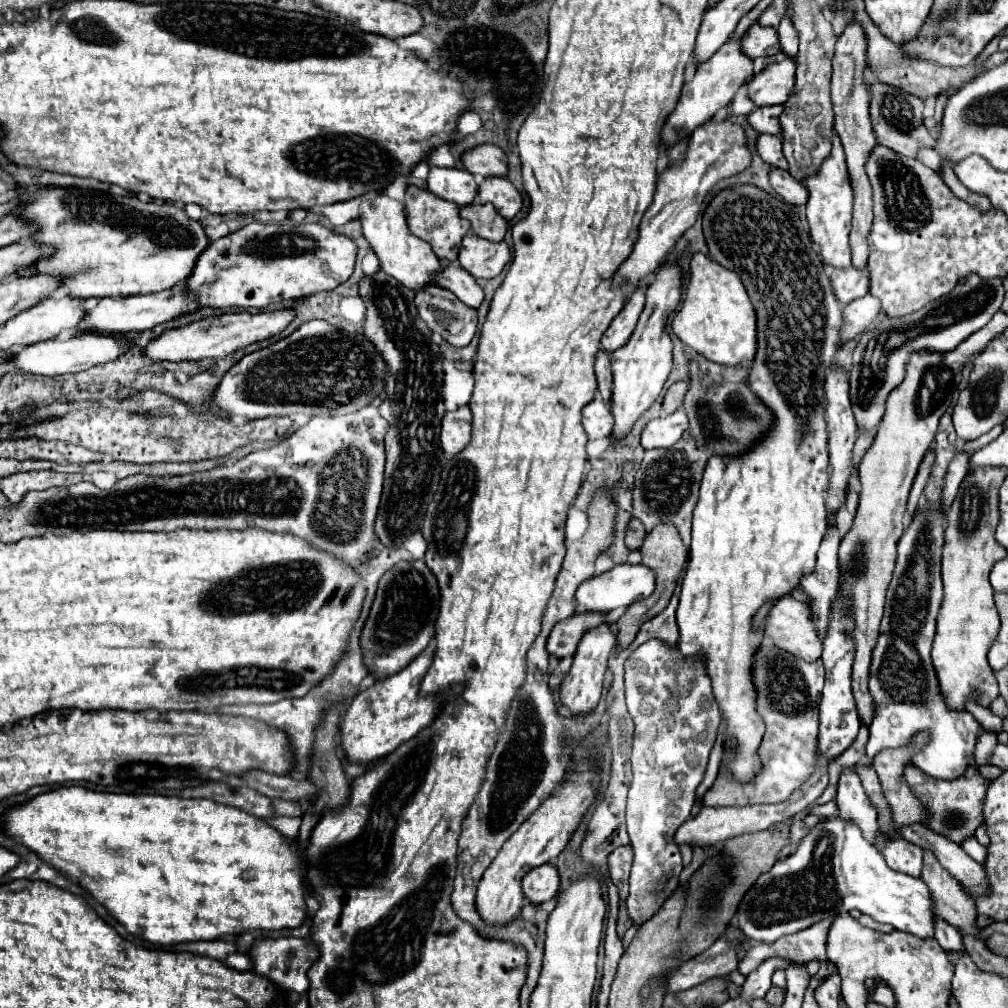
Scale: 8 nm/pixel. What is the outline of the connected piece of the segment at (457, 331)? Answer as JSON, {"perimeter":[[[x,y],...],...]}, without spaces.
{"perimeter":[[[428,285],[416,293],[416,309],[430,331],[436,331],[454,347],[464,347],[476,333],[476,309],[460,303],[460,299],[442,287]]]}

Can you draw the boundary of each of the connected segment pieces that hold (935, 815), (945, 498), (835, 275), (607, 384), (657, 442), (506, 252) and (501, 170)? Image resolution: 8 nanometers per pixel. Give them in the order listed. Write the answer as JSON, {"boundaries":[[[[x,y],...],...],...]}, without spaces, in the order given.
{"boundaries":[[[[910,765],[906,769],[906,781],[908,781],[910,789],[916,793],[916,797],[920,797],[922,803],[926,805],[926,809],[930,811],[930,819],[926,819],[924,823],[928,823],[934,831],[942,833],[944,837],[960,843],[964,837],[972,835],[976,831],[976,827],[984,821],[982,803],[984,803],[984,795],[988,791],[990,781],[980,775],[978,767],[968,767],[966,773],[960,775],[958,779],[944,781],[944,779],[930,777],[928,773]]],[[[958,451],[956,459],[954,459],[954,461],[950,463],[950,467],[948,467],[948,473],[946,473],[946,477],[944,477],[944,487],[942,487],[942,507],[944,507],[944,509],[950,507],[952,499],[956,497],[956,491],[958,491],[962,479],[964,479],[966,473],[968,473],[968,457],[970,457],[970,455],[964,455],[962,451]]],[[[854,267],[846,269],[834,269],[832,271],[832,287],[838,303],[848,305],[850,301],[864,297],[868,293],[868,271],[860,269],[854,271]]],[[[600,349],[596,355],[596,379],[598,379],[598,389],[604,397],[604,403],[608,403],[612,393],[612,369],[610,369],[610,353],[604,349]]],[[[680,409],[672,415],[654,419],[642,431],[640,445],[646,451],[656,449],[656,447],[672,447],[682,437],[682,433],[686,431],[686,425],[688,425],[688,419],[684,417],[684,413]]],[[[468,233],[462,239],[458,261],[472,277],[492,279],[500,275],[504,265],[510,261],[510,249],[506,241],[492,243],[488,239],[480,239],[478,235]]],[[[482,143],[468,149],[462,155],[462,165],[476,177],[490,177],[490,175],[504,177],[508,169],[504,151],[492,143]]]]}

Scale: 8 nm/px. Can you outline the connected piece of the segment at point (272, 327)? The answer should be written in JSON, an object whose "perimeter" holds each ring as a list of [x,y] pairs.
{"perimeter":[[[284,309],[284,311],[262,311],[262,313],[248,313],[248,311],[238,311],[238,313],[224,313],[224,315],[214,315],[214,317],[204,317],[200,321],[194,321],[184,327],[168,329],[162,335],[154,337],[144,349],[144,357],[152,361],[200,361],[206,357],[226,357],[236,349],[242,349],[254,341],[264,341],[268,337],[278,335],[288,327],[288,323],[294,319],[294,311]]]}

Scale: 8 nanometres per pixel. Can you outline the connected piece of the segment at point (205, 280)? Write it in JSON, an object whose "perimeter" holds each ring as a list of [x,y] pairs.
{"perimeter":[[[250,223],[238,231],[232,231],[212,243],[198,255],[196,265],[192,273],[182,281],[182,287],[188,295],[194,295],[198,299],[200,307],[212,307],[212,309],[224,309],[224,307],[244,307],[244,309],[264,309],[272,303],[290,301],[290,299],[302,299],[306,295],[318,293],[318,291],[330,291],[344,283],[354,269],[356,259],[356,245],[352,239],[340,233],[332,233],[330,229],[316,225],[316,223]]]}

